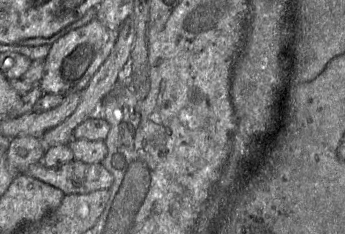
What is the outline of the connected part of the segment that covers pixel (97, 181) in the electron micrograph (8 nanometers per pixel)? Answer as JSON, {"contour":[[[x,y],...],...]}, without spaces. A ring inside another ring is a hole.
{"contour":[[[76,159],[58,167],[47,167],[42,161],[30,165],[24,174],[37,178],[68,194],[88,194],[109,190],[113,176],[102,164],[87,164]]]}

